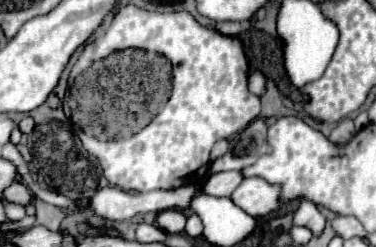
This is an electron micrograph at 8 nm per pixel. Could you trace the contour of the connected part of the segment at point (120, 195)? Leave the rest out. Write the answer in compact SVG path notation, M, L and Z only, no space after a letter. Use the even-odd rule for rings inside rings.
M182 185L178 189L158 189L150 193L126 193L118 187L100 189L92 197L92 209L114 221L132 219L138 213L160 213L166 209L188 209L190 197L194 197L194 185Z

